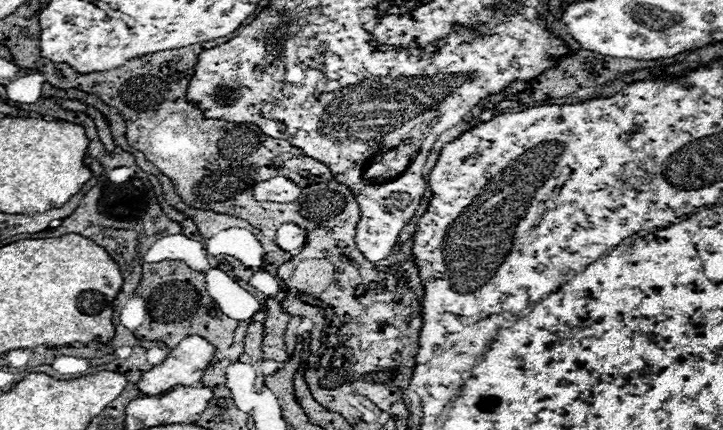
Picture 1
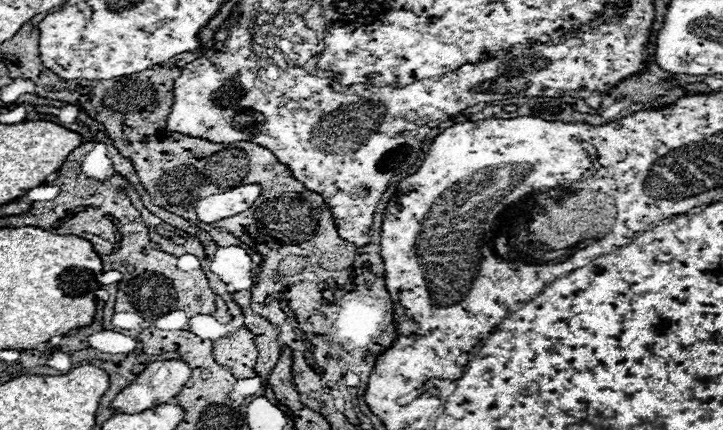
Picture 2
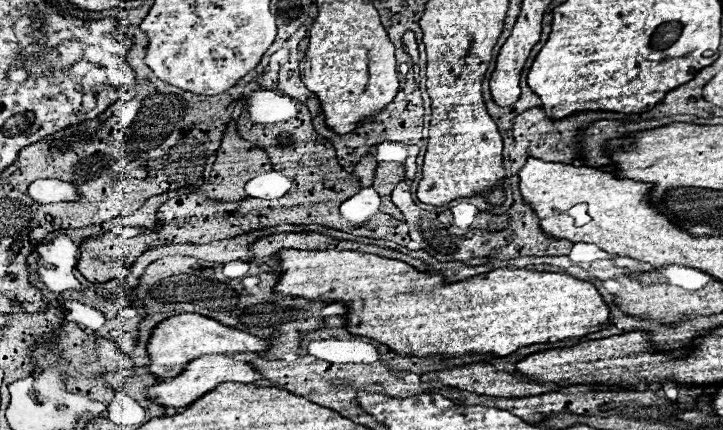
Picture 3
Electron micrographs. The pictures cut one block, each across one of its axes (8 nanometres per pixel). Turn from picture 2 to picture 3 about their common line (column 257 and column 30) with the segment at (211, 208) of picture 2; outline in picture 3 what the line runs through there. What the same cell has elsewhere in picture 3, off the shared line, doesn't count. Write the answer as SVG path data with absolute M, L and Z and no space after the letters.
M40 178L28 186L28 196L38 204L52 204L62 200L76 200L76 190L70 182L54 180L54 178Z

